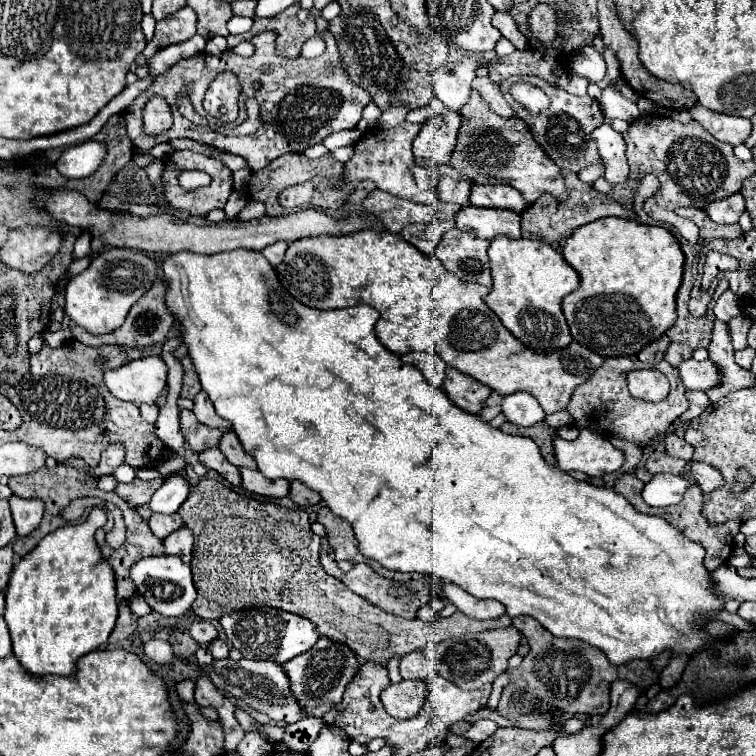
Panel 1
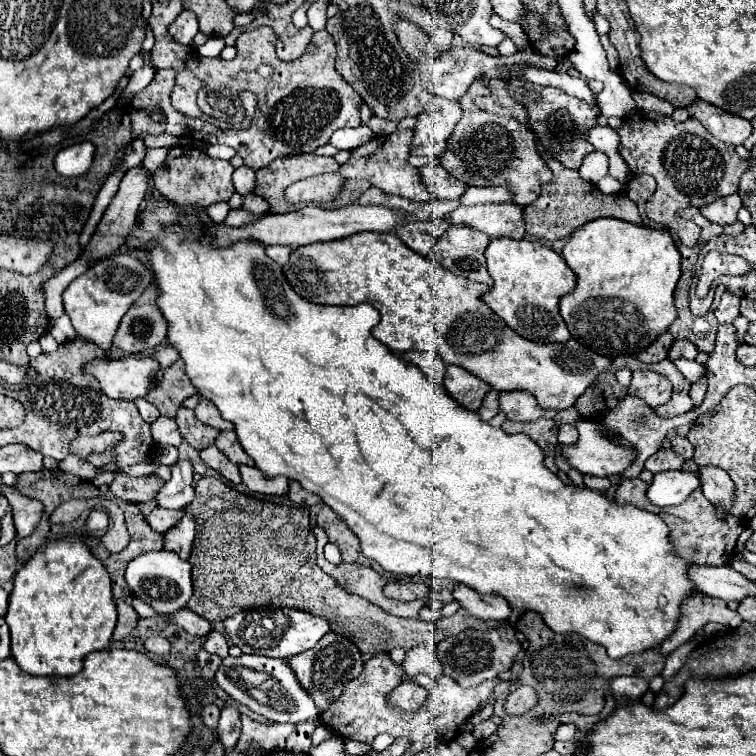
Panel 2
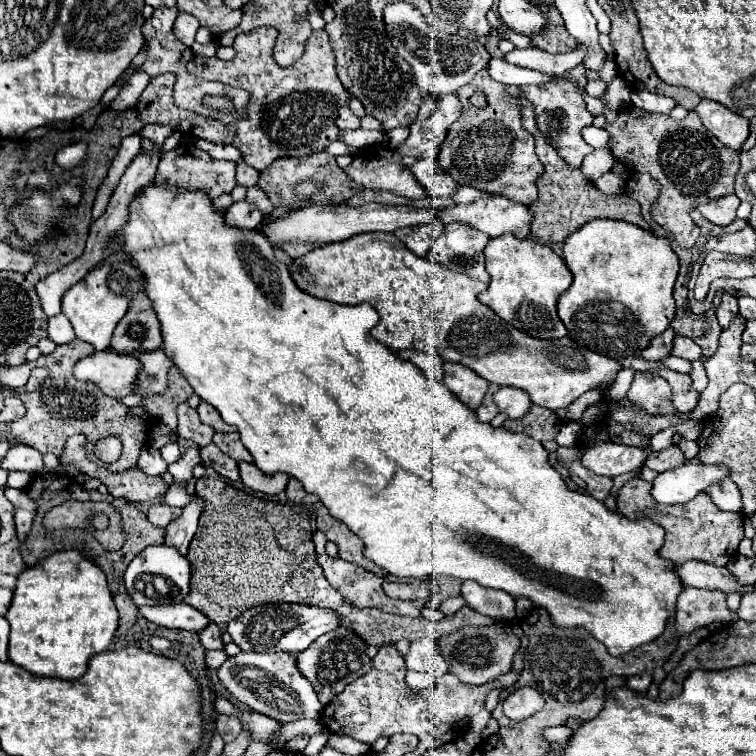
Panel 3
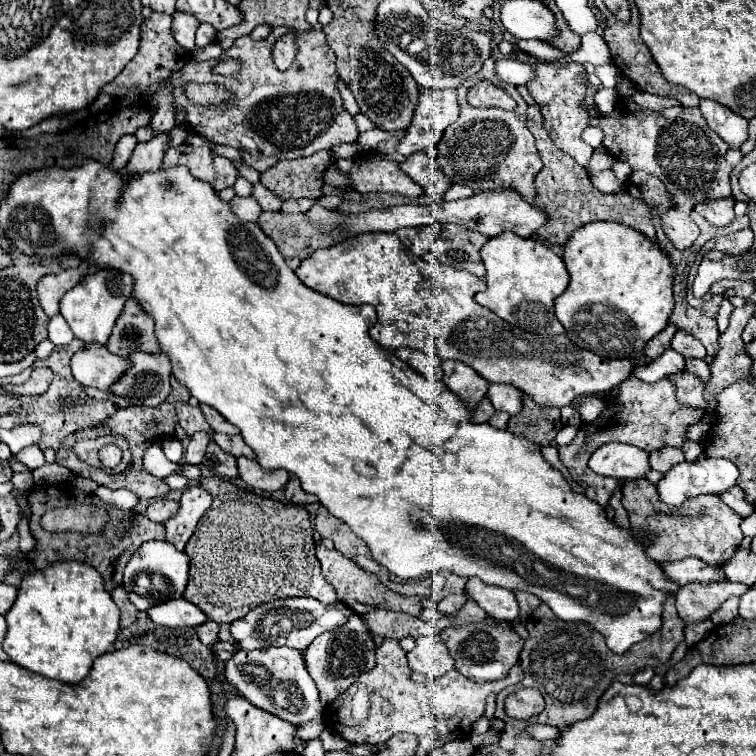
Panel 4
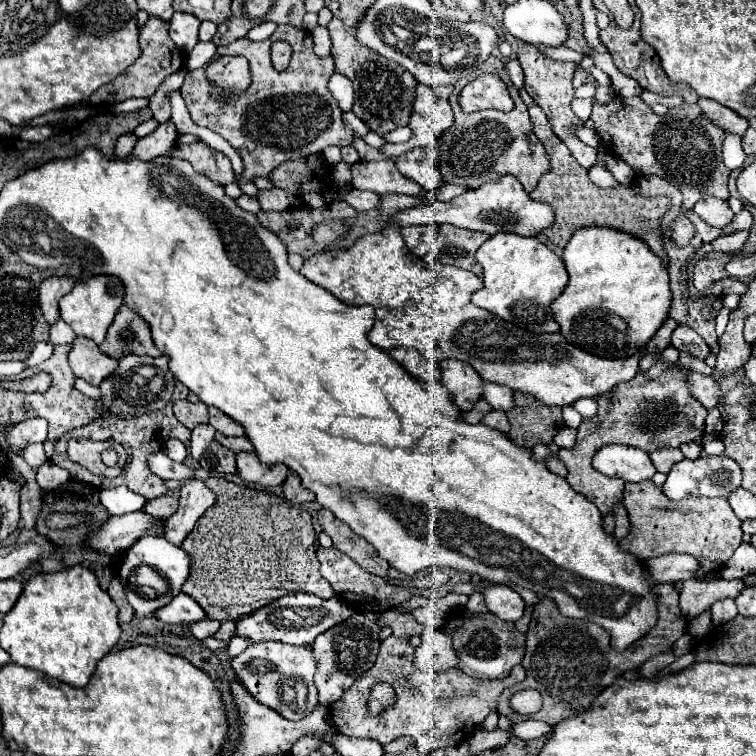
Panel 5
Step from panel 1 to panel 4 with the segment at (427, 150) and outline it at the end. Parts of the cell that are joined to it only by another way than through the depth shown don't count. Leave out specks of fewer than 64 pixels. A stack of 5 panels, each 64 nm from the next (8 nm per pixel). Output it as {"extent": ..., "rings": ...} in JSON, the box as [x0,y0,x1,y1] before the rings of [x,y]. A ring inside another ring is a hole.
{"extent":[398,88,458,156],"rings":[[[422,88],[412,124],[408,126],[406,138],[400,140],[398,152],[402,156],[410,156],[420,150],[434,152],[436,142],[442,138],[444,130],[456,118],[458,118],[458,102],[454,88],[446,90]]]}

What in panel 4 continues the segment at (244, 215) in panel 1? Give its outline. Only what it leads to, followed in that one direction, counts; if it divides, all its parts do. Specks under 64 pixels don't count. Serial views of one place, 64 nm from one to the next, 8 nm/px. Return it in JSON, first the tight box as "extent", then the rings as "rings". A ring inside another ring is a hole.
{"extent":[252,184,284,212],"rings":[[[256,184],[256,186],[254,186],[252,196],[258,200],[258,204],[262,206],[262,210],[270,210],[270,212],[282,210],[282,202],[284,202],[284,200],[282,200],[280,196],[276,196],[274,192],[270,192],[268,188],[264,188],[262,184]]]}

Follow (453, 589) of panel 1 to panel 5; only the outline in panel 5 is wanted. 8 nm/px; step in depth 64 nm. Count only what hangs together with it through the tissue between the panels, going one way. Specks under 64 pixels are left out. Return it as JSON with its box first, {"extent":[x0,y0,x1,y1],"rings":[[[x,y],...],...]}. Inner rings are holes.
{"extent":[480,586,526,622],"rings":[[[490,586],[480,590],[484,594],[486,606],[492,614],[496,614],[498,618],[506,620],[506,622],[516,622],[522,618],[526,604],[522,600],[522,596],[518,592],[514,592],[508,586]]]}

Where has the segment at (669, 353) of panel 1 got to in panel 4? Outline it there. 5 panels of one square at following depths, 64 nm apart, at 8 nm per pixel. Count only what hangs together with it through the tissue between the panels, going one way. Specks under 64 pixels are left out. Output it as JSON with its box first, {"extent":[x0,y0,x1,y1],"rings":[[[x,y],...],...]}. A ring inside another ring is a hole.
{"extent":[672,330,706,358],"rings":[[[678,330],[674,334],[672,348],[680,352],[684,358],[704,358],[706,356],[706,348],[700,344],[700,340],[694,340],[694,336],[684,330]]]}

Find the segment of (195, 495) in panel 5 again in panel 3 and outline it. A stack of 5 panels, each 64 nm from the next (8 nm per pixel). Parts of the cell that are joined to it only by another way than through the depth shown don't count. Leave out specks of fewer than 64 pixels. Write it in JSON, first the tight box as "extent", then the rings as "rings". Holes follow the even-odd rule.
{"extent":[166,496,204,556],"rings":[[[194,496],[188,506],[182,508],[182,514],[172,520],[172,524],[168,524],[166,528],[166,544],[174,546],[182,556],[186,556],[188,544],[192,540],[192,536],[196,534],[198,528],[198,518],[204,510],[204,502],[200,500],[200,496]]]}

